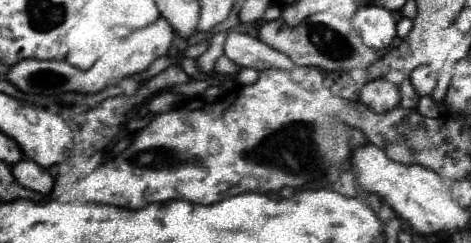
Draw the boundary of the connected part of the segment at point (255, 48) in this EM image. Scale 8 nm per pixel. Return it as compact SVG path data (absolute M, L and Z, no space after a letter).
M230 31L224 43L224 55L234 61L238 67L254 67L254 69L292 69L294 63L280 51L266 47L260 39L254 39L246 33Z

